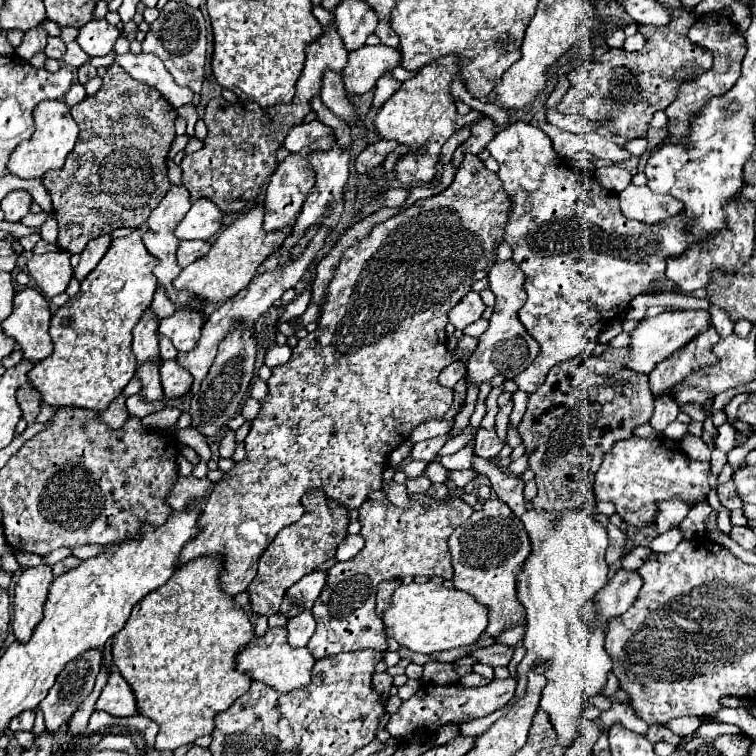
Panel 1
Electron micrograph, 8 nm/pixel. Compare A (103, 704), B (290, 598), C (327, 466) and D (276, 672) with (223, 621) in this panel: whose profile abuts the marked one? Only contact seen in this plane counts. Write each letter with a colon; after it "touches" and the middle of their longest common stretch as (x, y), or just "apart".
A: touches (129, 686)
B: apart
C: touches (218, 574)
D: touches (236, 656)

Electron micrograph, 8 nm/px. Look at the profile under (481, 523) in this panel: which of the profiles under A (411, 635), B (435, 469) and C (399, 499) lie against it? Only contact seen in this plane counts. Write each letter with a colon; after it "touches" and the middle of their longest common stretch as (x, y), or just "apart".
A: touches (478, 603)
B: apart
C: apart

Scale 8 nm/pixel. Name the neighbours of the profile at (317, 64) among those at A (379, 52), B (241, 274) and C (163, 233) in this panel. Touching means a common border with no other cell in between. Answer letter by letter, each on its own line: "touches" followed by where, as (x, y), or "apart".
A: touches (345, 63)
B: touches (246, 210)
C: touches (188, 192)

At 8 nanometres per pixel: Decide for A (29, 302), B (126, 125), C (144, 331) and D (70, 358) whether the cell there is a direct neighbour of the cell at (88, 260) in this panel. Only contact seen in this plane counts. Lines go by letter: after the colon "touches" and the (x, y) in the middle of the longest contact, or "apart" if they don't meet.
A: apart
B: touches (93, 239)
C: apart
D: touches (99, 261)

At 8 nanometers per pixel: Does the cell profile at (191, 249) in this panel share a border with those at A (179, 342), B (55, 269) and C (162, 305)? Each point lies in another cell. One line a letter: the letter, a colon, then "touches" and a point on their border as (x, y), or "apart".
A: apart
B: apart
C: apart

